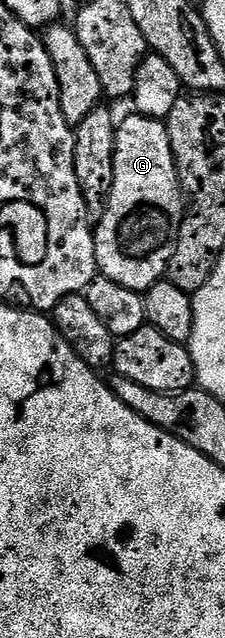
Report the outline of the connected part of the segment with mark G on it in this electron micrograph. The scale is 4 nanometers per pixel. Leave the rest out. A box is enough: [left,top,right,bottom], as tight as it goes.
[93,113,185,293]

